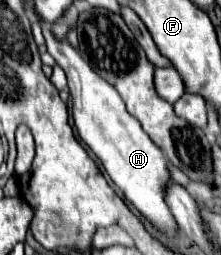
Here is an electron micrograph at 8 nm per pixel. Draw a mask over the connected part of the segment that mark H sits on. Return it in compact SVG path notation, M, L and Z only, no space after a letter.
M46 27L44 37L48 53L56 59L56 63L64 69L68 77L68 87L72 93L72 119L80 139L100 159L108 177L124 193L124 197L140 211L140 215L148 219L154 225L154 229L158 229L166 237L176 237L180 229L174 223L174 215L170 215L170 209L164 201L164 187L172 183L166 155L150 141L150 137L142 131L140 123L126 111L122 99L118 97L118 91L114 91L110 83L106 83L98 73L94 73L68 41L54 39L50 29Z

